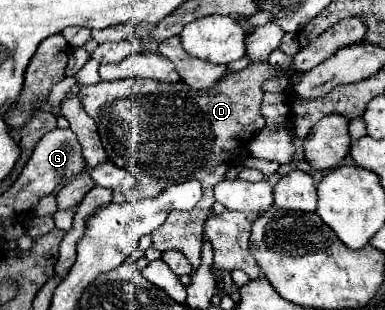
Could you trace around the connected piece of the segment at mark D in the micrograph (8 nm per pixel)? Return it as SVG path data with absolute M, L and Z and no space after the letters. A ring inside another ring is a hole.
M344 18L328 28L320 38L302 48L292 58L288 70L270 66L268 62L254 62L240 72L228 72L216 86L202 92L194 92L184 82L170 84L144 78L98 82L80 90L82 104L98 126L108 160L120 168L126 168L138 180L138 186L132 192L132 200L156 198L160 190L166 190L166 186L178 184L182 180L196 178L202 182L204 196L196 208L172 211L164 226L152 232L152 248L162 252L168 248L180 250L186 254L194 270L200 266L204 242L202 224L206 222L208 214L212 214L212 204L216 202L212 188L216 182L224 180L226 172L232 168L234 162L228 160L230 154L234 154L236 148L242 150L248 146L248 142L266 126L260 112L264 96L262 84L270 78L280 78L290 72L308 72L330 58L336 50L362 42L364 34L366 26L360 18ZM120 98L132 98L132 102L116 102Z

